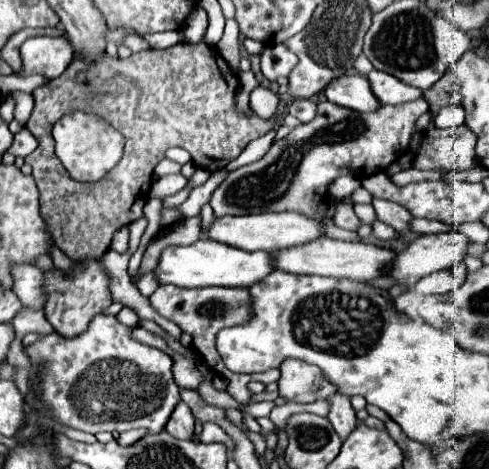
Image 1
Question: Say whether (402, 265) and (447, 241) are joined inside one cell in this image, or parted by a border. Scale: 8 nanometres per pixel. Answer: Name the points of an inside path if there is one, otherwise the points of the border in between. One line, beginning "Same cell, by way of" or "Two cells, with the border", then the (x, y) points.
Same cell, by way of (426, 259)

